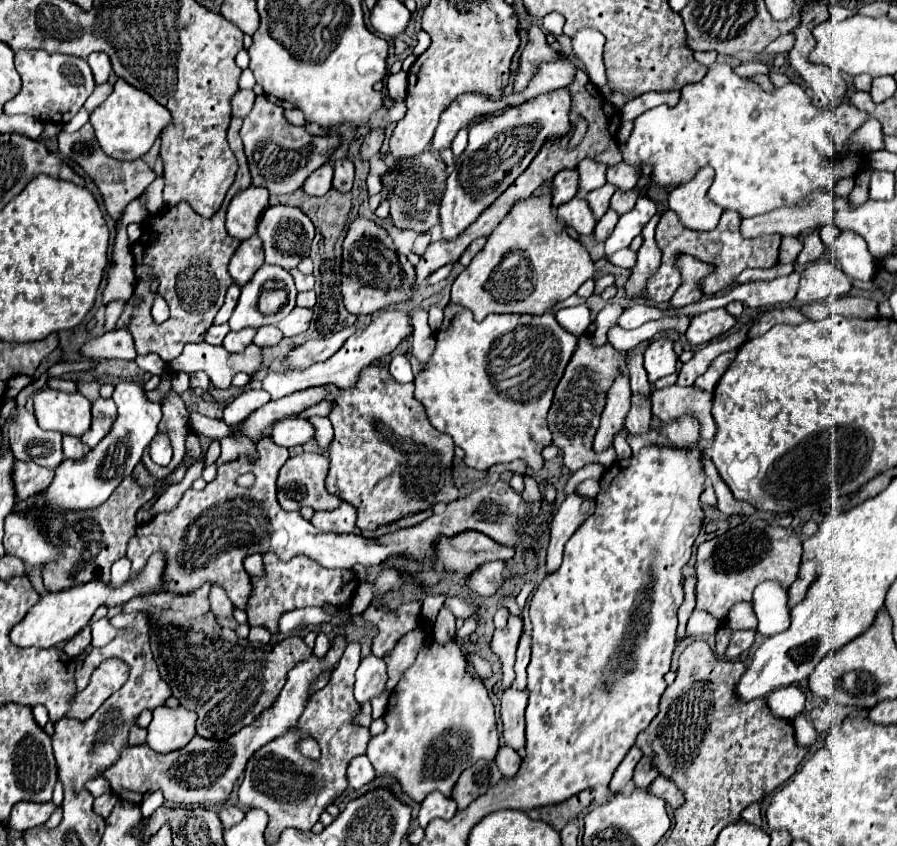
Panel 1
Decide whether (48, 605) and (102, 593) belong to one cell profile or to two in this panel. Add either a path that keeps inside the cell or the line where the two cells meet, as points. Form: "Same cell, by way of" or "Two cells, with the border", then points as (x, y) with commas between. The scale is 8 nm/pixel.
Same cell, by way of (74, 603)

